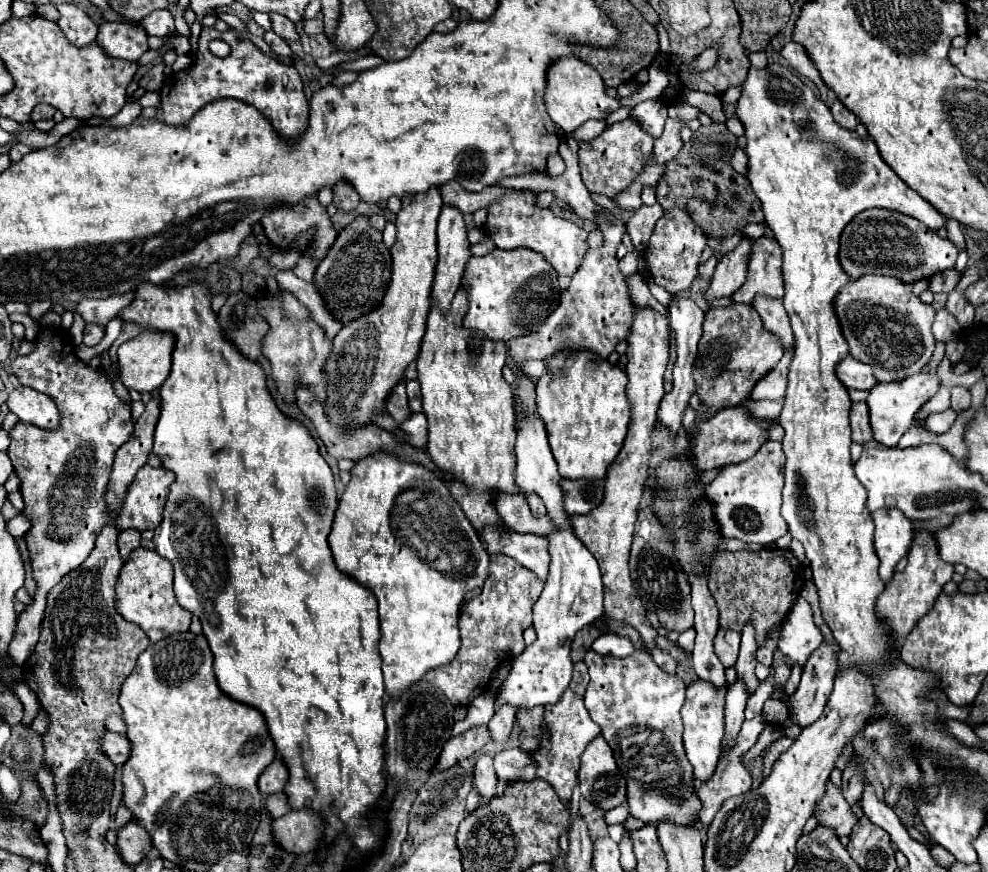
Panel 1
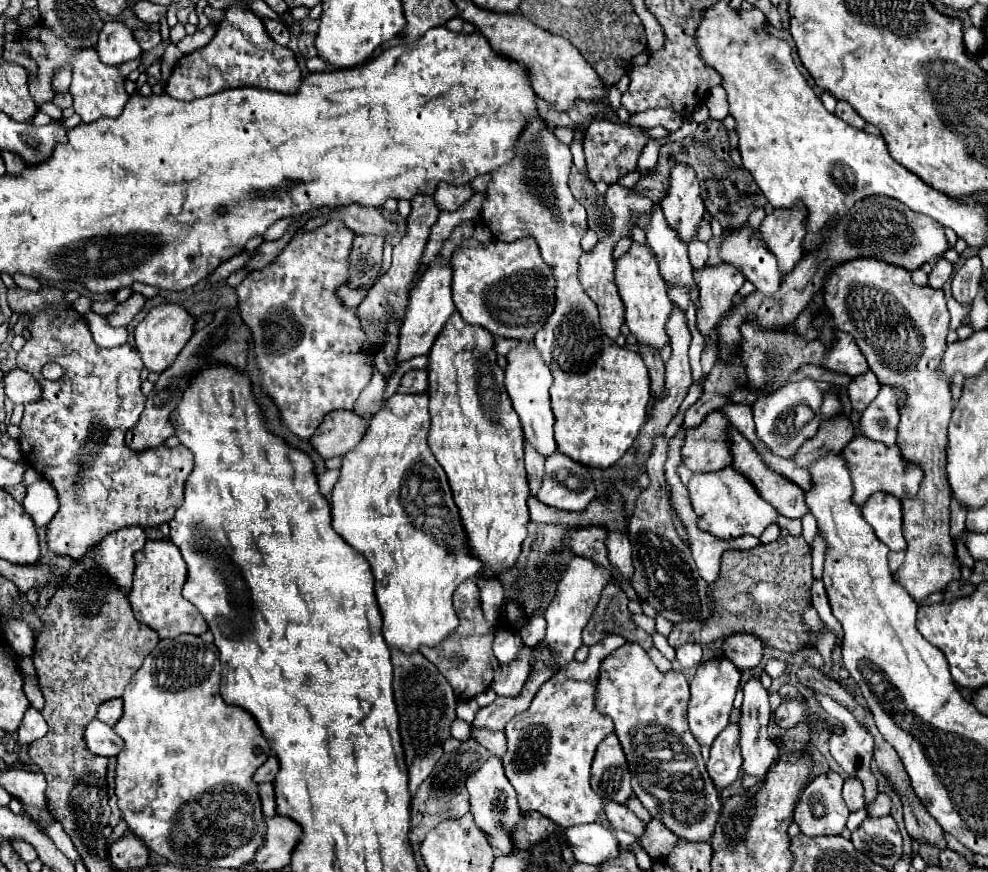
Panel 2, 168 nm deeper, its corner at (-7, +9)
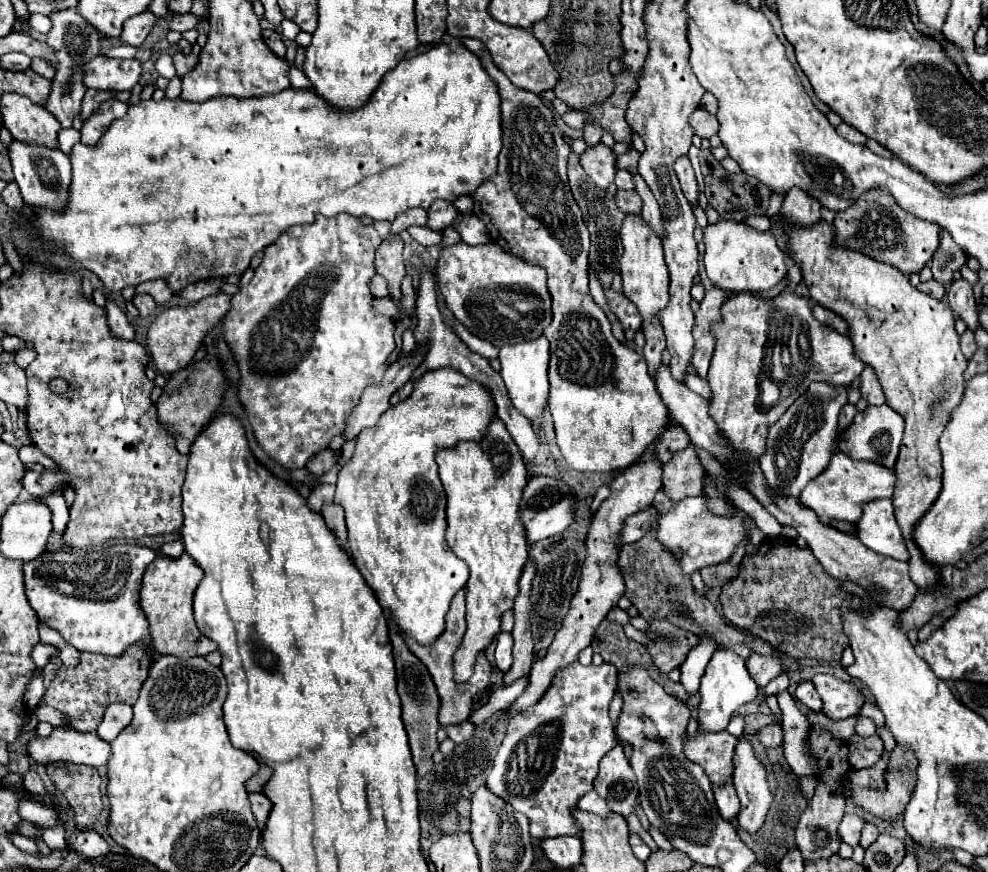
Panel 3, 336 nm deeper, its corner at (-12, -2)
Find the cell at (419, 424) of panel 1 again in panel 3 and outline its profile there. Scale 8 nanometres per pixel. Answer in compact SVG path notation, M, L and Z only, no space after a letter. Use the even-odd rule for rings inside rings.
M434 369L414 381L410 399L400 401L382 413L382 419L356 441L352 459L338 473L334 501L342 505L348 525L348 547L356 567L374 591L378 603L388 613L396 631L422 645L434 643L446 629L446 613L454 593L466 587L468 567L446 543L446 493L434 461L436 447L454 447L460 441L480 441L486 435L490 415L496 405L484 385L458 373L456 369Z

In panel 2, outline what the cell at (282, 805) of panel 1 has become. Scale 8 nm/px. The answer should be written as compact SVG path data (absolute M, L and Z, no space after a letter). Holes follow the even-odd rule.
M259 784L257 786L259 798L261 798L261 810L265 820L275 814L275 794L273 794L273 784Z

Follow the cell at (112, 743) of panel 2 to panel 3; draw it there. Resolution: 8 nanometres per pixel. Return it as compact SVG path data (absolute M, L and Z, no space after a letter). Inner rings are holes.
M54 727L50 737L34 737L28 743L28 755L42 765L54 761L82 761L84 765L104 767L110 759L110 745L96 733L78 733L70 727Z

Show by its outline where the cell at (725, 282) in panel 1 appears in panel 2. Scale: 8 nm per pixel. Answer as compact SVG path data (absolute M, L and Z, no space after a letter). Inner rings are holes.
M731 264L707 266L699 280L699 308L697 308L697 330L709 336L721 316L733 306L733 298L743 286L745 276Z

